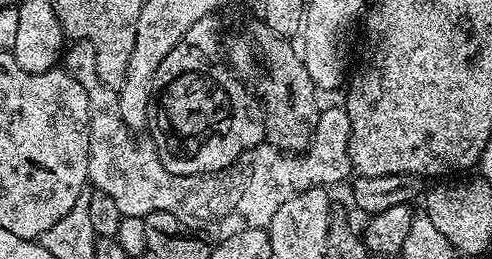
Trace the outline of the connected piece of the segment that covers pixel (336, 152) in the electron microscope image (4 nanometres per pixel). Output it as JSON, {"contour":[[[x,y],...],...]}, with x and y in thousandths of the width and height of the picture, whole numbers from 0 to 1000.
{"contour":[[[154,151],[134,185],[124,228],[126,255],[173,344],[181,375],[181,436],[185,479],[181,483],[181,637],[177,683],[183,718],[197,737],[222,745],[238,807],[246,807],[250,830],[262,838],[291,838],[313,815],[352,822],[360,853],[396,892],[411,892],[431,927],[443,931],[457,915],[474,915],[474,900],[490,900],[498,884],[541,880],[551,857],[555,822],[587,776],[610,734],[608,691],[624,691],[640,672],[638,703],[648,714],[675,714],[689,707],[707,672],[715,672],[713,595],[709,591],[709,544],[713,541],[713,471],[703,409],[659,409],[648,432],[640,533],[632,541],[632,564],[622,571],[618,614],[589,614],[589,595],[577,591],[569,571],[537,544],[524,552],[514,575],[490,591],[474,637],[449,653],[441,668],[423,676],[362,676],[335,653],[327,610],[327,583],[313,568],[299,537],[266,537],[268,510],[250,471],[242,432],[242,371],[228,324],[215,320],[199,290],[197,220],[191,174],[177,151]]]}

